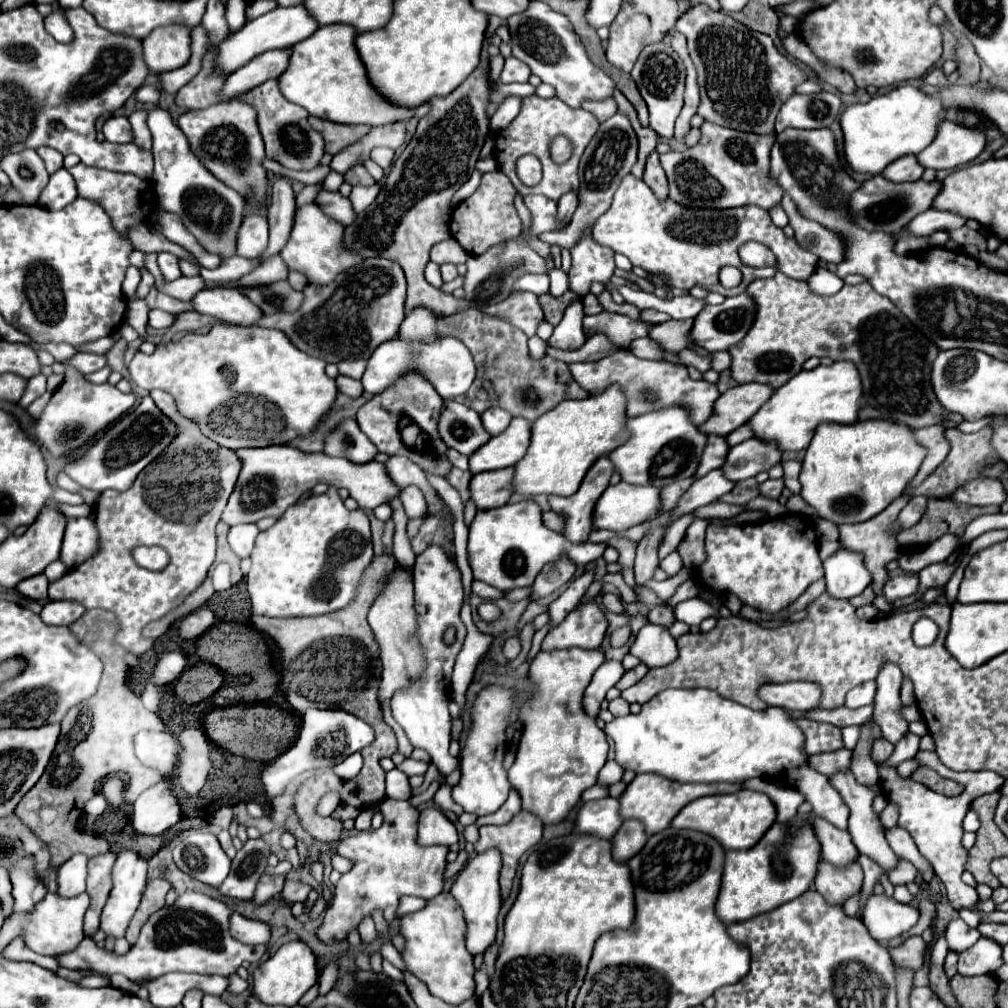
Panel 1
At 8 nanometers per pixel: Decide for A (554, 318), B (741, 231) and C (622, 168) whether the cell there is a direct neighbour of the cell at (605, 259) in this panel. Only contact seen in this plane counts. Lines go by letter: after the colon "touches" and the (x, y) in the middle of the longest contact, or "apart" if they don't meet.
A: touches (574, 293)
B: touches (601, 243)
C: touches (580, 236)

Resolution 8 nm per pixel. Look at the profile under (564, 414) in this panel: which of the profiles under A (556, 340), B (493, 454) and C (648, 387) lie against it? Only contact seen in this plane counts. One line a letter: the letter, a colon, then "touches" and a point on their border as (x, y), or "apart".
A: apart
B: touches (526, 448)
C: touches (620, 391)

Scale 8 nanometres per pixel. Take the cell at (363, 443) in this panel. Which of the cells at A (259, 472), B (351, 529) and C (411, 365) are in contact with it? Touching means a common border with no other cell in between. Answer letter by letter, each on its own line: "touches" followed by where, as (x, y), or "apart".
A: touches (347, 458)
B: apart
C: apart

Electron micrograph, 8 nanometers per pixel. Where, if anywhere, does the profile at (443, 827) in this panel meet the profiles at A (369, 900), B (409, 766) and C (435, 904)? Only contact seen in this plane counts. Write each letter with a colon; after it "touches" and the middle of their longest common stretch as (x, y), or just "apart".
A: touches (420, 842)
B: apart
C: apart

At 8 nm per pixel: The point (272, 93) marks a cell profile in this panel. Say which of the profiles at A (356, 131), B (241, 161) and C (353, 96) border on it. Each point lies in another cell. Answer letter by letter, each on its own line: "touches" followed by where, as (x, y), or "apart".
A: touches (317, 132)
B: touches (256, 121)
C: touches (290, 101)

